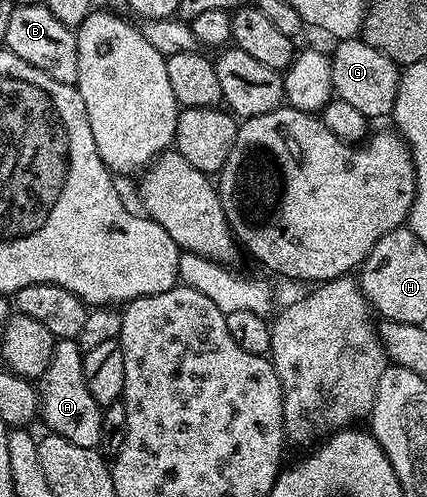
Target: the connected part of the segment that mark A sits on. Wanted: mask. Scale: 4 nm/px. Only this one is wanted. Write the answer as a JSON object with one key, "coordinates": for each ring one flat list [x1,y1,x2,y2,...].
{"coordinates":[[56,340,53,359,49,359,49,367,45,367,45,375,37,385,41,421,48,425,50,432,69,439,69,443,77,443,77,447,99,449,103,439,103,409,97,399,89,395,83,354,78,340]]}

